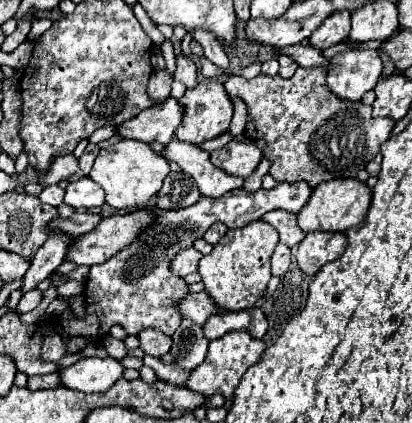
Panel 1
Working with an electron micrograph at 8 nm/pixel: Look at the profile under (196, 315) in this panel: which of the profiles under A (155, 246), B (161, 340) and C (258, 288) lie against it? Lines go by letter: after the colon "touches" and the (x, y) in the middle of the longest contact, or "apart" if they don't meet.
A: touches (175, 306)
B: apart
C: touches (212, 300)

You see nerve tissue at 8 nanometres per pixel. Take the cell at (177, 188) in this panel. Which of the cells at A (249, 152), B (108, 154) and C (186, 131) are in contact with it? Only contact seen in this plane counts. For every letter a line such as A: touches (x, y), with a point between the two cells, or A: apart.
A: apart
B: touches (163, 182)
C: apart

